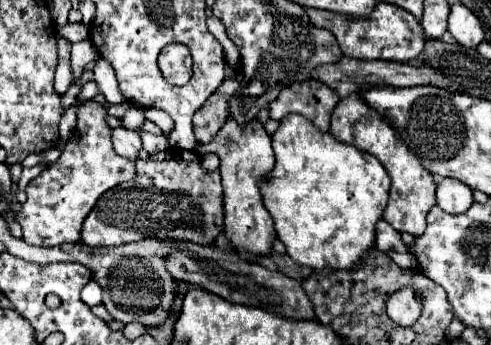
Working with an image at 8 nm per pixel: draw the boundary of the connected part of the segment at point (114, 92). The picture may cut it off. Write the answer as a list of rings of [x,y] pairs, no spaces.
[[[104,58],[96,60],[94,80],[96,80],[98,88],[100,88],[100,94],[106,98],[108,104],[124,102],[124,96],[122,96],[122,92],[118,88],[118,82],[116,82],[116,74],[114,74],[112,66],[108,66],[108,62],[104,62]]]

